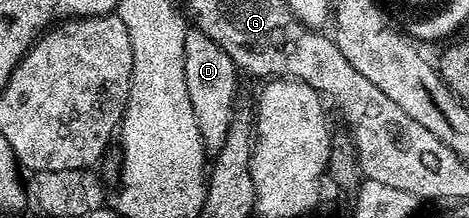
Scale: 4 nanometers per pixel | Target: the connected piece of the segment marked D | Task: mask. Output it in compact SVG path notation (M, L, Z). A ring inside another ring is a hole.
M194 26L187 30L185 88L189 88L189 104L193 104L193 116L197 116L203 148L208 152L222 148L233 121L231 108L235 104L235 74L237 75L237 67L234 61L211 38Z

